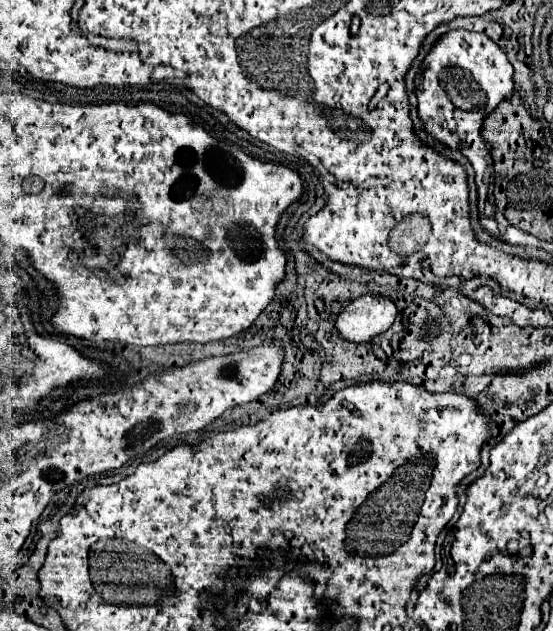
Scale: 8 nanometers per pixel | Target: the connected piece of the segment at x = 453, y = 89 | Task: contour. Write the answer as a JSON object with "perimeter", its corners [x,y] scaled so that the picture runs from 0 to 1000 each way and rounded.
{"perimeter":[[[814,49],[767,94],[763,141],[756,144],[756,182],[770,208],[814,236],[828,236],[850,252],[861,271],[861,293],[886,296],[893,290],[886,230],[872,217],[875,189],[929,147],[929,106],[915,84],[875,52]]]}

